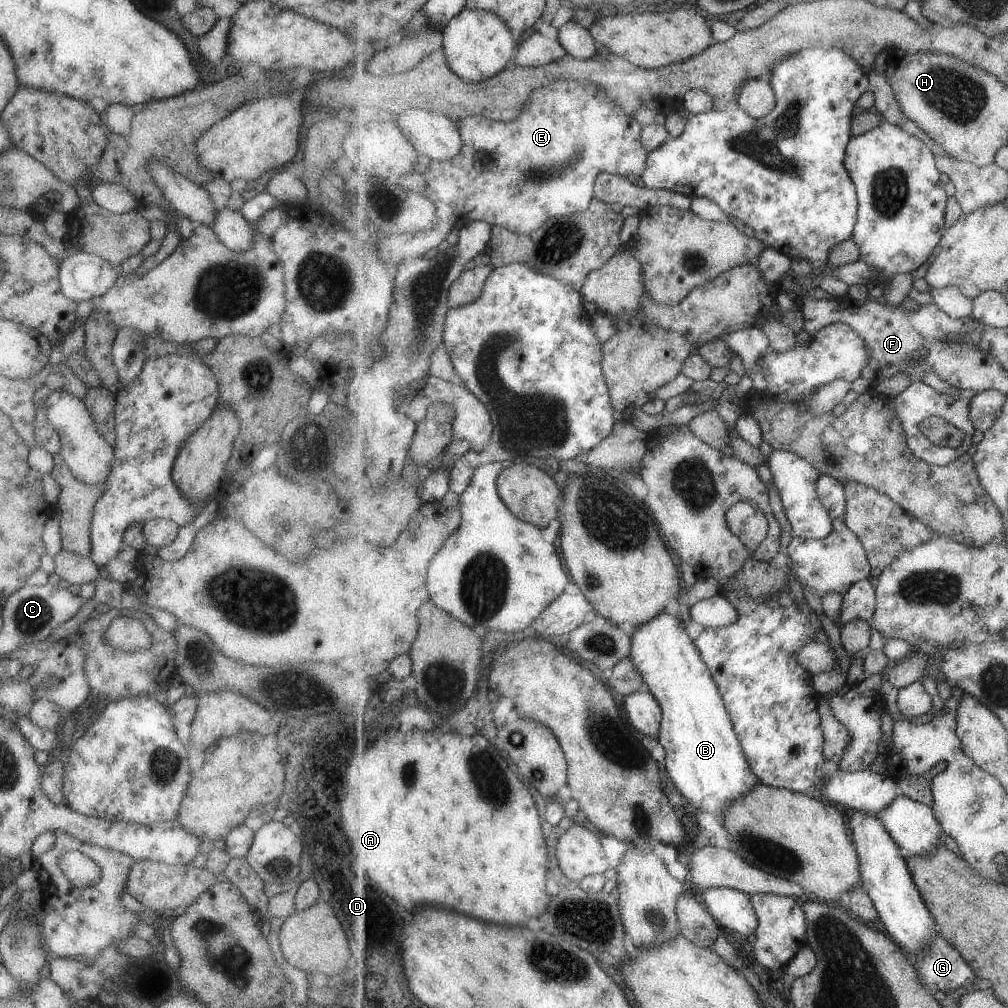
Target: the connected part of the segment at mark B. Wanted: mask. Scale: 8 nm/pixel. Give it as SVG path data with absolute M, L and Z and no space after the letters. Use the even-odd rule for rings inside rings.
M663 612L661 616L635 629L632 634L631 657L643 674L647 690L655 695L662 706L663 722L657 740L666 751L664 767L672 782L691 806L697 810L707 810L722 824L729 806L735 804L735 800L741 800L753 788L761 786L762 780L759 780L747 760L718 682L713 678L698 646L676 617Z

